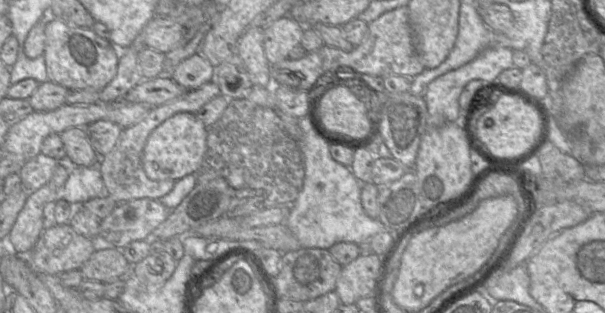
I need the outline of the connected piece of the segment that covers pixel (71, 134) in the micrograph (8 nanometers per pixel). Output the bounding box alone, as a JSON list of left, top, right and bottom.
[60,128,100,168]

